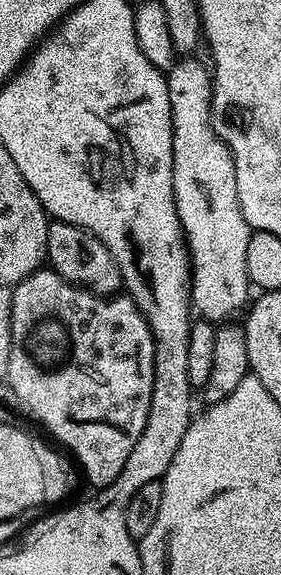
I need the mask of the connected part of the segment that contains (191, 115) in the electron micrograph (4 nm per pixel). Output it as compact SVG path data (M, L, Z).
M176 59L175 65L166 73L173 122L173 194L183 227L183 239L187 241L187 251L191 258L191 303L198 311L199 308L203 311L200 312L202 319L219 322L224 317L234 317L231 316L234 312L242 313L248 307L247 291L252 291L253 285L247 279L245 250L249 250L253 229L245 222L245 214L241 210L237 194L237 170L231 149L219 140L219 135L211 125L212 69L195 59Z

